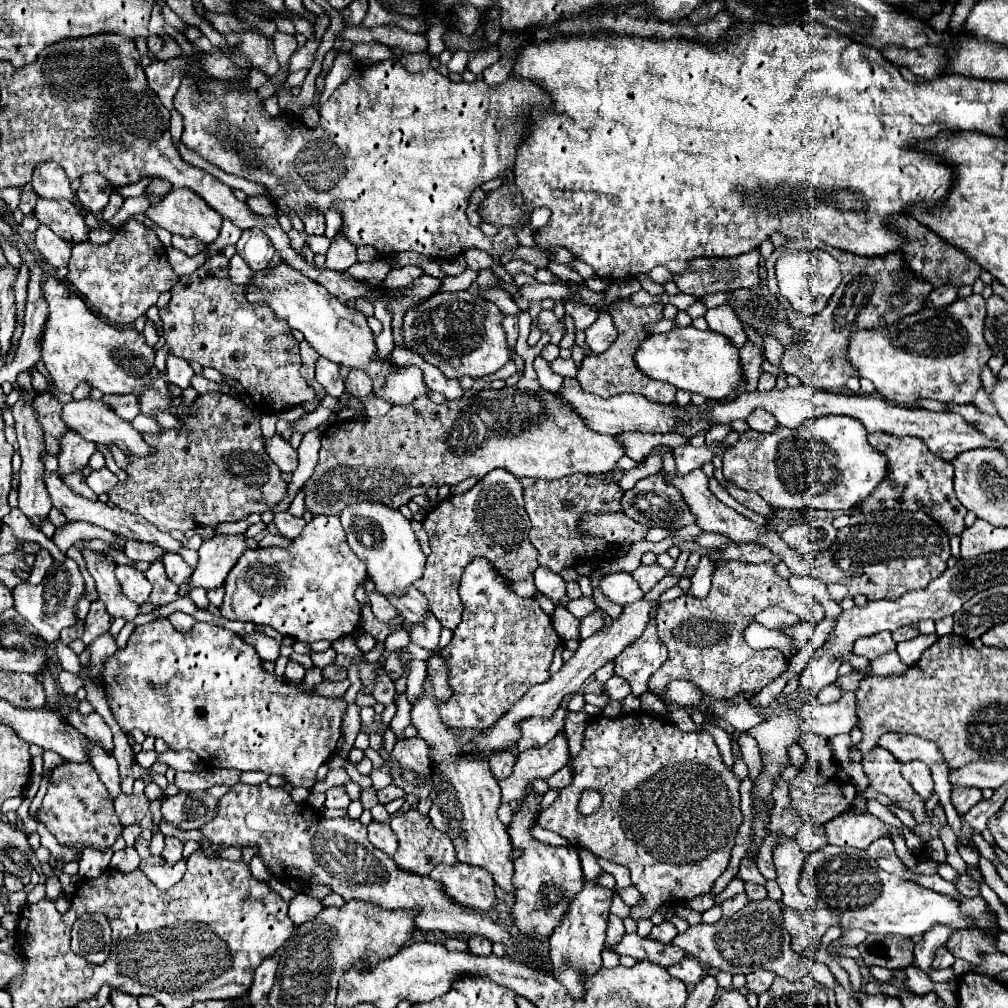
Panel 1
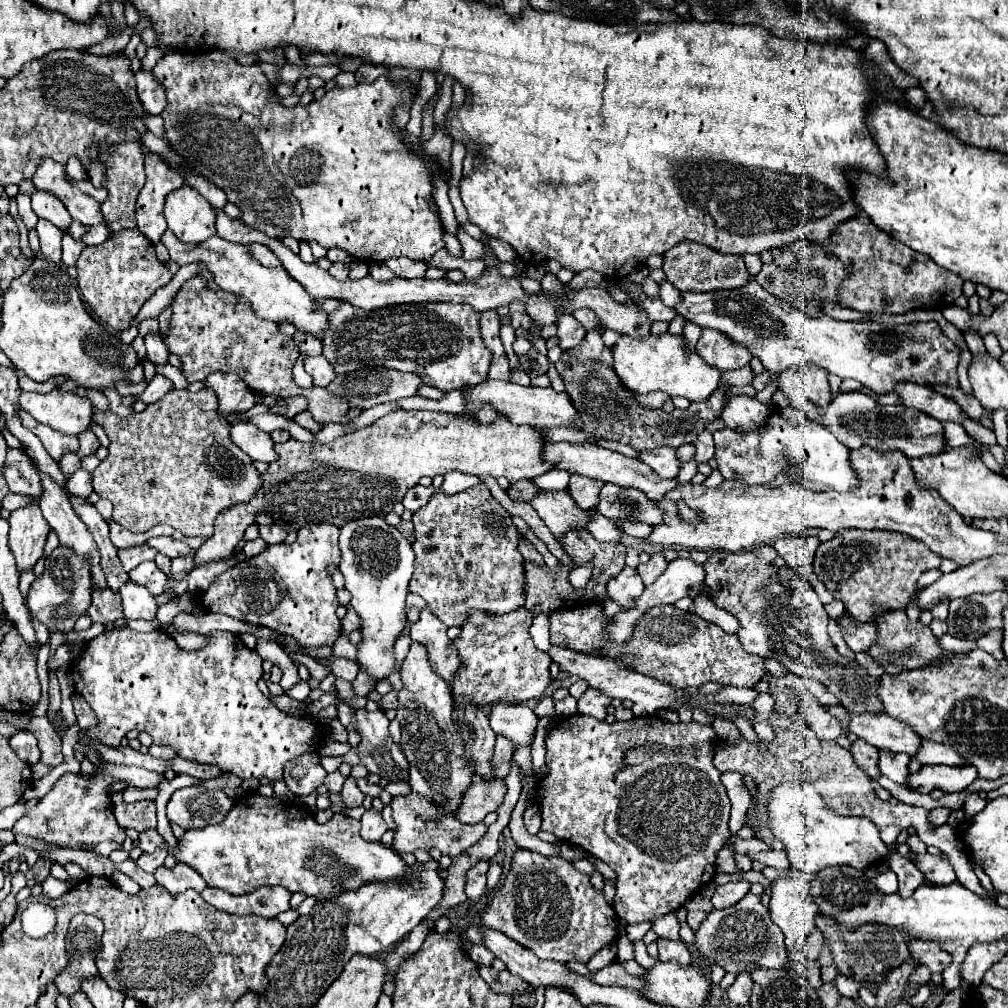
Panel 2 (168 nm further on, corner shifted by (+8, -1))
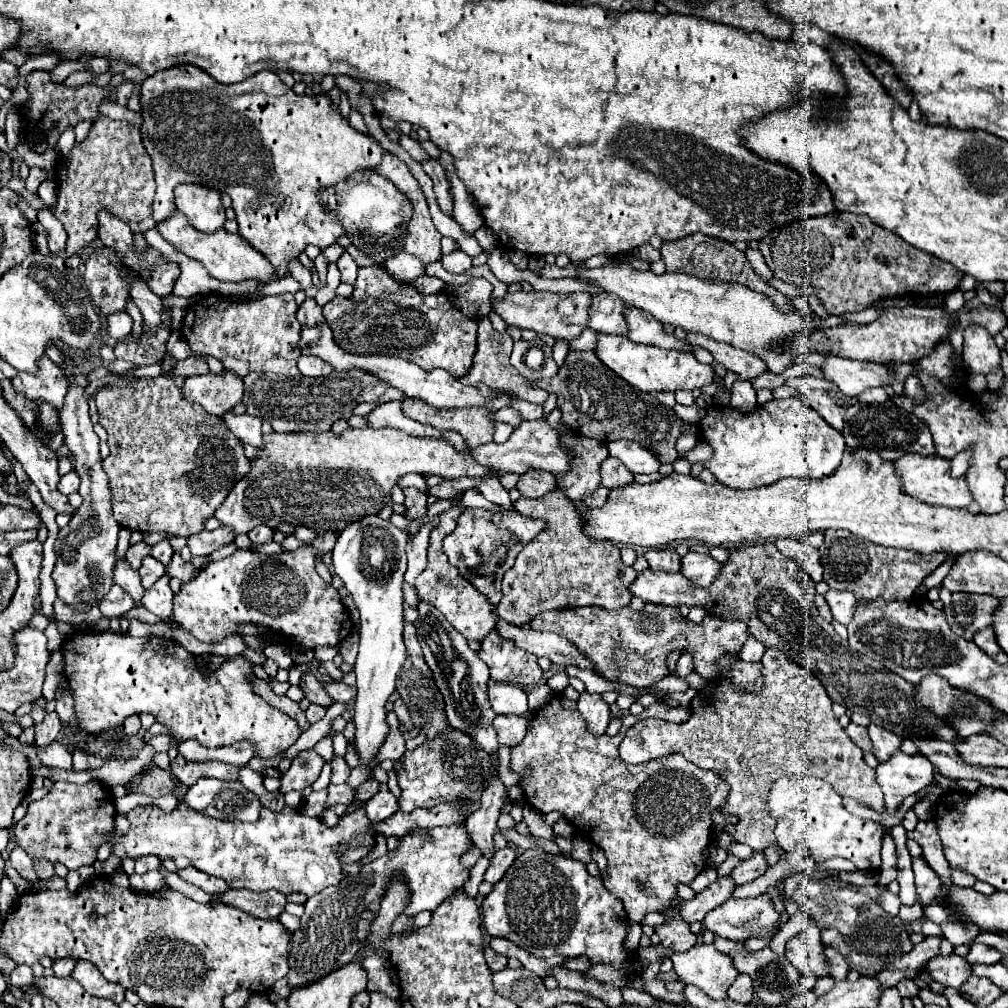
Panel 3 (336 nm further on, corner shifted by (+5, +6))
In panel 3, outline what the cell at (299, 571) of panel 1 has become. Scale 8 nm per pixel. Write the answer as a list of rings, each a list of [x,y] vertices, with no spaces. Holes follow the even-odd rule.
[[[327,532],[321,534],[311,548],[271,556],[255,550],[235,550],[229,558],[209,562],[193,580],[181,586],[181,592],[173,600],[173,620],[207,644],[239,634],[243,624],[255,624],[281,634],[283,642],[299,644],[307,650],[317,646],[339,646],[351,632],[353,622],[339,592],[315,572],[317,556],[333,550],[335,540],[337,536]]]

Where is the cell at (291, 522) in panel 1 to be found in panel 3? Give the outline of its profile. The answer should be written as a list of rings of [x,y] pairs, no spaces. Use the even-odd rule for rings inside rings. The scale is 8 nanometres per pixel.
[[[257,526],[247,536],[249,536],[253,546],[259,546],[259,544],[265,544],[265,542],[273,540],[273,530],[269,526]]]

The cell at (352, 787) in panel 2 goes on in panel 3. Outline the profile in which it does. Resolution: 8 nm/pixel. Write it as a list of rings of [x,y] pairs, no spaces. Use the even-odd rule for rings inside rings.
[[[329,784],[327,788],[327,808],[335,806],[335,804],[351,804],[355,796],[355,790],[349,788],[347,784]]]

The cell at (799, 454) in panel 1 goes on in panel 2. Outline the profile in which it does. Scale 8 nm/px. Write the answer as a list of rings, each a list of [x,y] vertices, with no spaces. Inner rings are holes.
[[[792,407],[776,409],[760,431],[740,433],[732,429],[722,429],[714,433],[718,471],[724,479],[738,477],[748,485],[768,485],[780,487],[790,483],[800,483],[814,493],[846,493],[860,485],[856,473],[848,463],[850,449],[832,437],[826,425],[810,421],[802,413],[792,415]]]

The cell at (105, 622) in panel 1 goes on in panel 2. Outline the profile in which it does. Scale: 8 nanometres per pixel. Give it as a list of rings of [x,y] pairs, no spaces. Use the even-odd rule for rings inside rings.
[[[106,589],[102,593],[92,593],[92,605],[88,609],[88,615],[92,623],[112,623],[122,617],[122,603],[120,595],[112,589]]]

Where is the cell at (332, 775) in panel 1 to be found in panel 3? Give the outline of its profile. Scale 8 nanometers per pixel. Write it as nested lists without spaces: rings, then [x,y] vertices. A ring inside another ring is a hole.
[[[315,750],[301,752],[293,760],[293,764],[289,766],[289,770],[281,776],[279,792],[285,794],[285,792],[291,792],[291,790],[303,790],[303,788],[311,786],[319,778],[323,764],[325,764],[323,758],[317,756]]]

